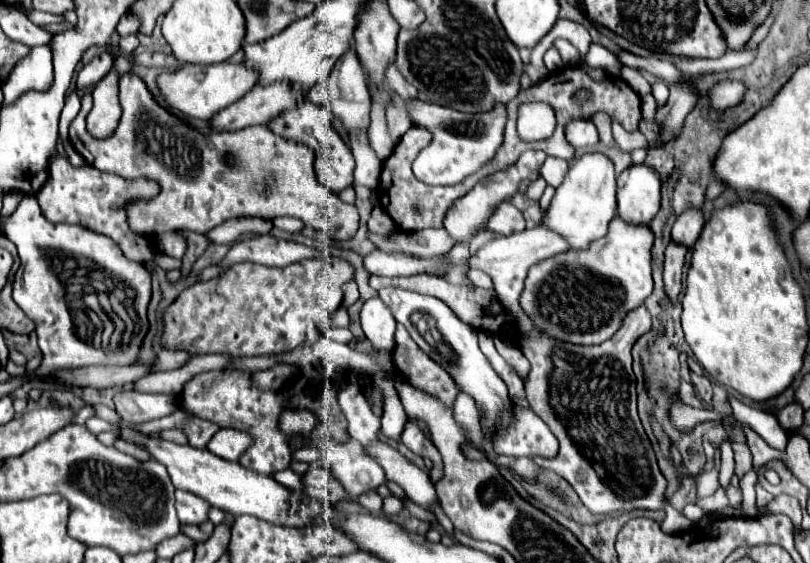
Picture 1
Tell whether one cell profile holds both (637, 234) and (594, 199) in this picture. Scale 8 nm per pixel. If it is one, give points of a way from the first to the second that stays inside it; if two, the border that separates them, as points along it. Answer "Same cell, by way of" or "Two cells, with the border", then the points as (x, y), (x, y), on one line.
Two cells, with the border (569, 250), (586, 250), (594, 241), (605, 237), (610, 221), (617, 216)

